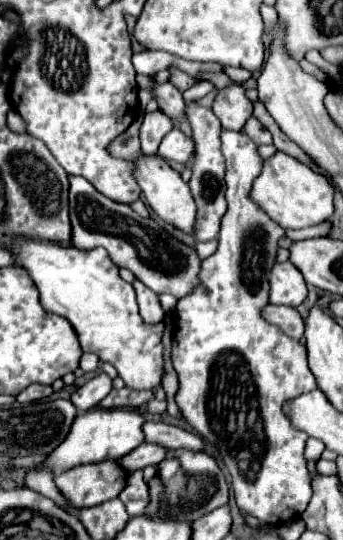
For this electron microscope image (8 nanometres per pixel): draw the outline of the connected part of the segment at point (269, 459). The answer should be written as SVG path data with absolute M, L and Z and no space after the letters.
M222 130L220 140L220 150L226 160L228 212L222 218L218 250L202 262L198 290L182 298L176 306L176 334L172 344L172 362L180 378L176 404L182 418L206 442L220 448L232 476L232 490L240 514L254 516L268 524L282 524L284 520L300 518L312 498L312 476L304 458L308 434L292 428L282 414L282 404L288 398L314 390L316 380L308 368L306 346L260 318L260 310L268 304L268 274L276 262L278 238L284 236L284 230L248 196L254 178L262 170L262 158L256 152L256 144L242 132Z

